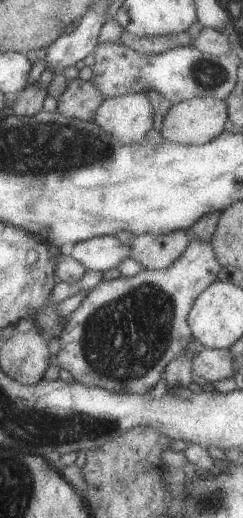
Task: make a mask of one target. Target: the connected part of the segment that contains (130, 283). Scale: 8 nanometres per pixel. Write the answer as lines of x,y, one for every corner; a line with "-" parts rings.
192,228
187,232
192,238
189,248
169,268
154,271
147,269
134,277
120,276
103,280
68,318
59,338
61,350
57,354
57,363
59,368
70,372
75,382
116,393
147,395
164,378
166,368
178,356
188,354
192,362
196,359
203,345
192,332
190,312
202,292
218,280
223,266
212,243
195,239

